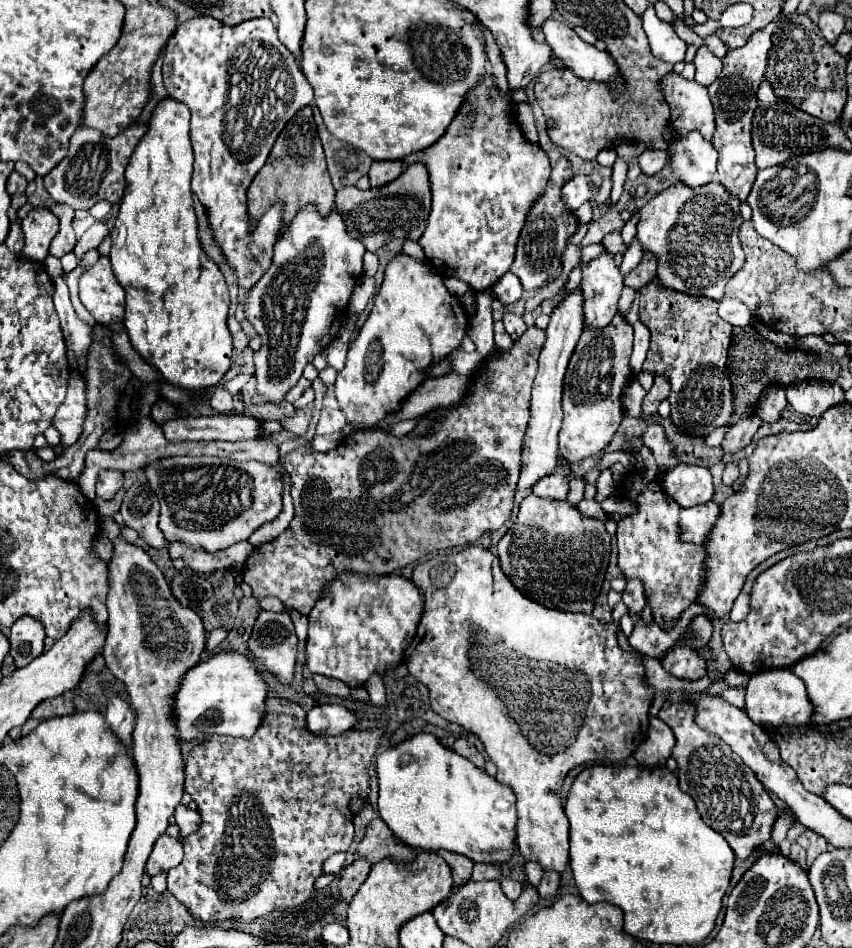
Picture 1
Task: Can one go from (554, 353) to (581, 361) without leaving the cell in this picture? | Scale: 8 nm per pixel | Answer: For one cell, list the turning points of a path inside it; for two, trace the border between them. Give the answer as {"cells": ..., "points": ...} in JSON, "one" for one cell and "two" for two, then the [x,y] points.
{"cells":"two","points":[[558,437],[563,421],[561,398],[564,377],[584,327]]}

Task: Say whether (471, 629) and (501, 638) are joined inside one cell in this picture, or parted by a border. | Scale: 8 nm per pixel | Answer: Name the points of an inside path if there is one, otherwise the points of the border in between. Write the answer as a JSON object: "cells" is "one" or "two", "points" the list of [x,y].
{"cells":"one","points":[[484,640]]}

